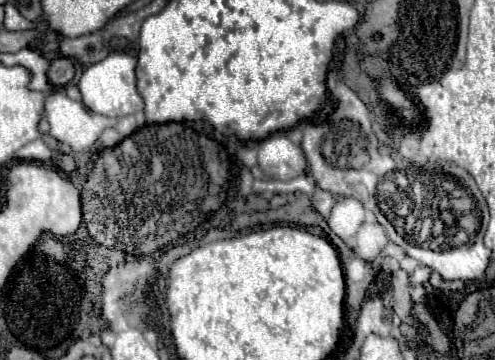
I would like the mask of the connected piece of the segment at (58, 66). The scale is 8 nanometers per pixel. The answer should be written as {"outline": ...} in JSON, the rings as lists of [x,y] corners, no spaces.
{"outline":[[[55,59],[51,61],[51,67],[47,71],[47,81],[55,87],[65,87],[71,79],[73,79],[75,71],[73,71],[73,65],[69,59]]]}

